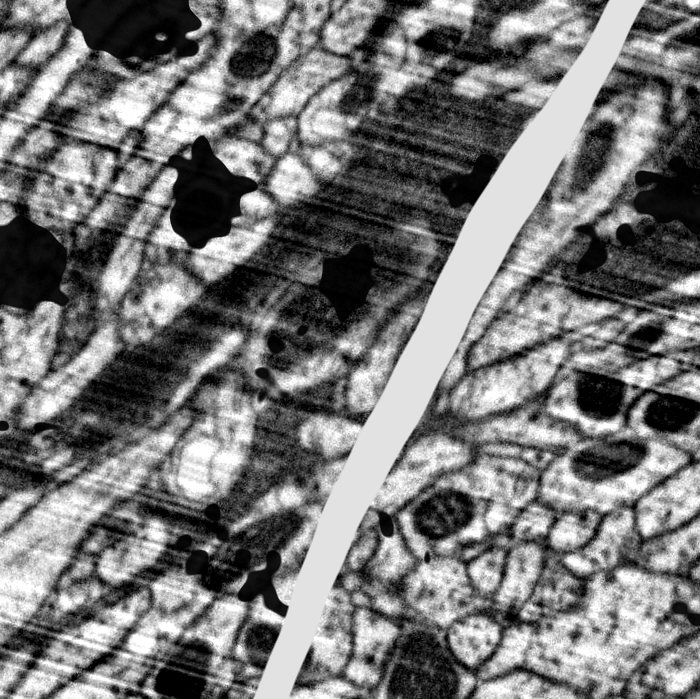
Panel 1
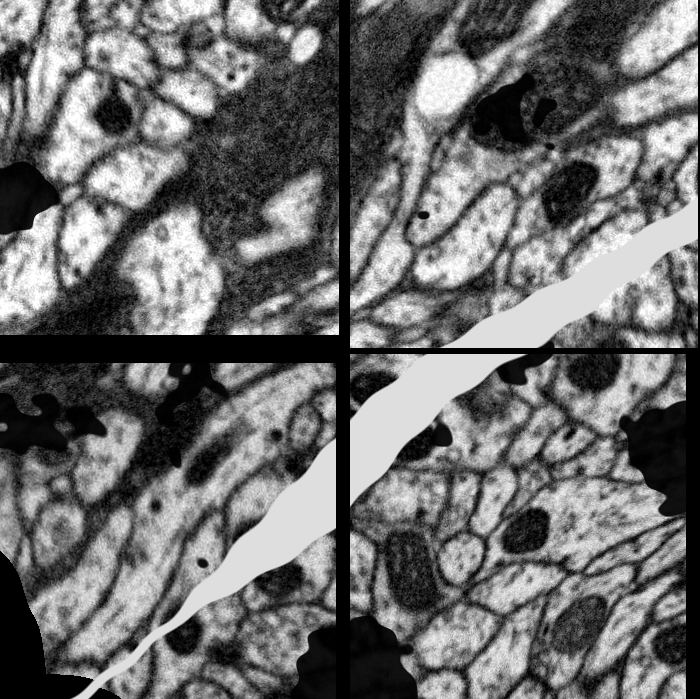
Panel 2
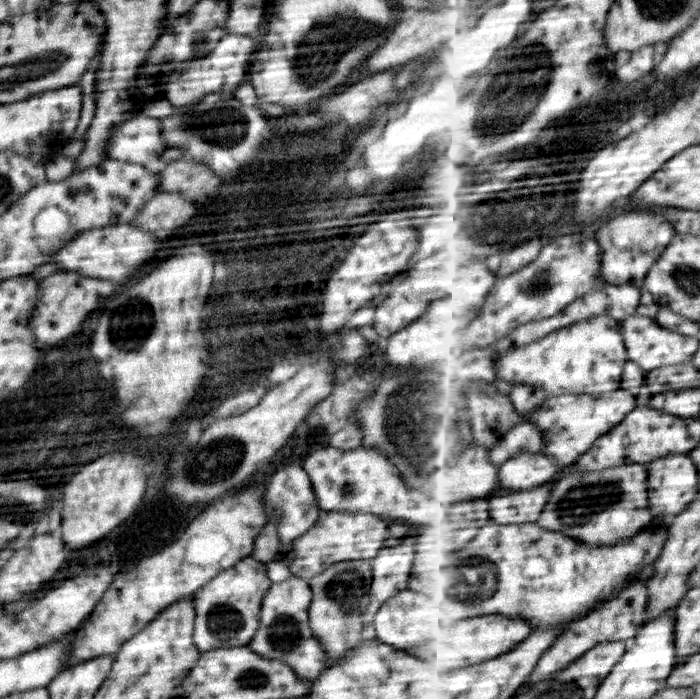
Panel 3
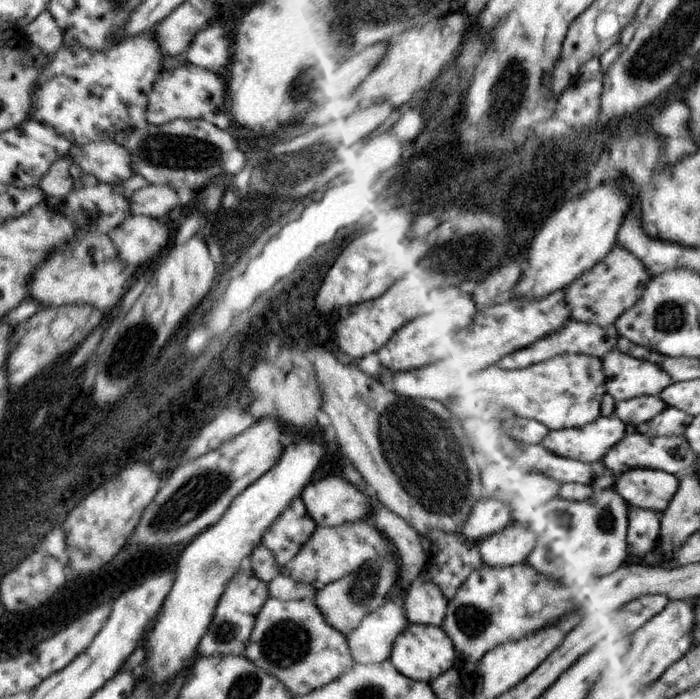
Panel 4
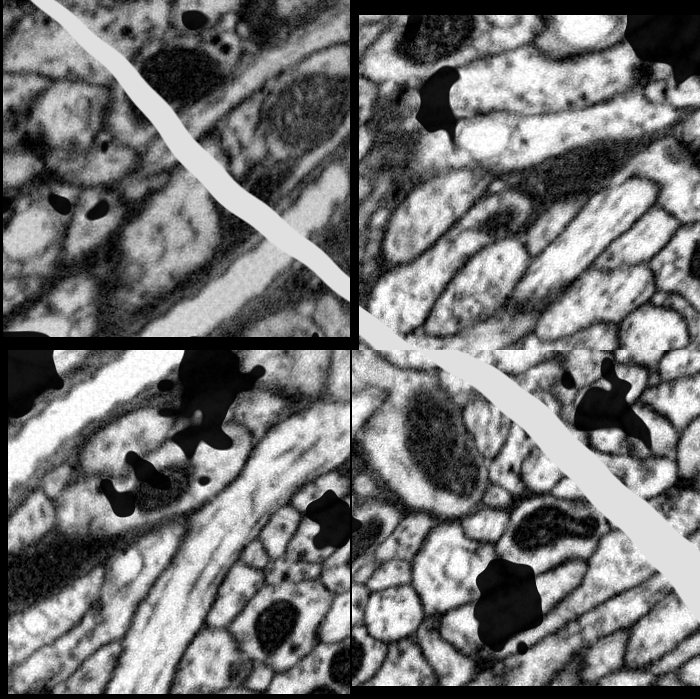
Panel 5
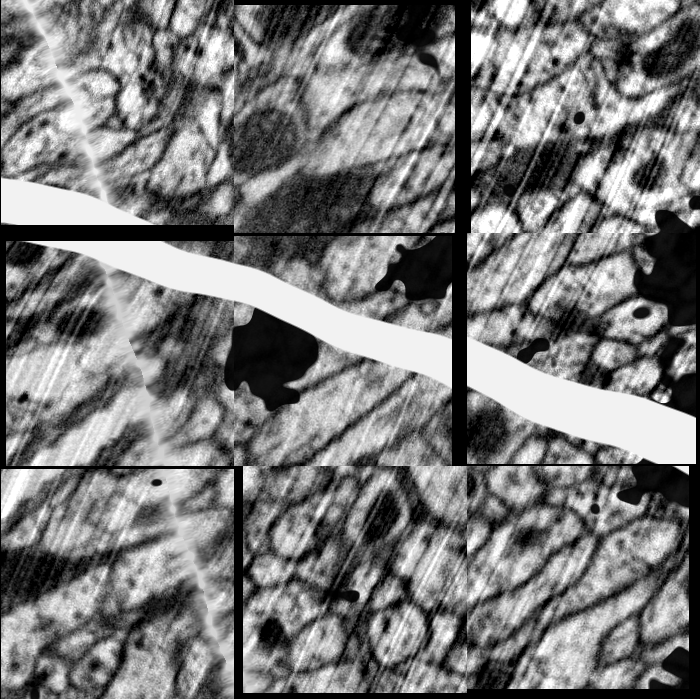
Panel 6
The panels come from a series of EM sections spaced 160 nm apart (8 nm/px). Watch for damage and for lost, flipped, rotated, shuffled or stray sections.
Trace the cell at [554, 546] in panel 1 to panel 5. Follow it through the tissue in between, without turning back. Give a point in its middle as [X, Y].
[542, 470]

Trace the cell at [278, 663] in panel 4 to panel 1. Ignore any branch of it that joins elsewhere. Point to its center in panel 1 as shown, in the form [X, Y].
[376, 636]

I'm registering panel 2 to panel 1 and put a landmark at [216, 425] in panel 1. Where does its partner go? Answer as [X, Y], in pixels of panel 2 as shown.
[185, 326]

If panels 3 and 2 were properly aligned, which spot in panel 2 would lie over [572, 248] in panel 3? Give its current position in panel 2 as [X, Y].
[586, 149]

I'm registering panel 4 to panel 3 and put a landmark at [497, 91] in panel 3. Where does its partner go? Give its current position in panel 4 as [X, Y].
[478, 114]

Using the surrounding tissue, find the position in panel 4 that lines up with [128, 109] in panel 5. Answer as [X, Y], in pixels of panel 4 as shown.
[128, 159]

